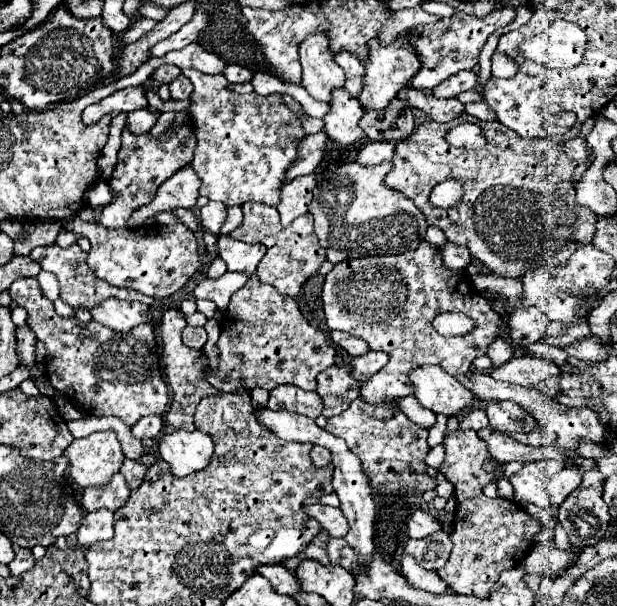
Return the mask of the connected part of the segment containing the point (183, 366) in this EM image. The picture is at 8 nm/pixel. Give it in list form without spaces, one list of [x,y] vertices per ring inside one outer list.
[[[168,309],[164,313],[164,317],[162,317],[162,343],[164,343],[164,361],[166,361],[166,381],[170,383],[170,389],[174,391],[170,410],[165,418],[165,420],[171,420],[167,421],[167,423],[171,424],[164,427],[164,433],[172,433],[176,429],[184,429],[188,432],[194,431],[196,427],[193,418],[198,401],[218,393],[204,379],[204,373],[202,373],[202,365],[204,365],[202,351],[190,349],[190,347],[186,347],[182,343],[182,331],[186,326],[187,322],[184,319],[184,313],[180,309]]]

